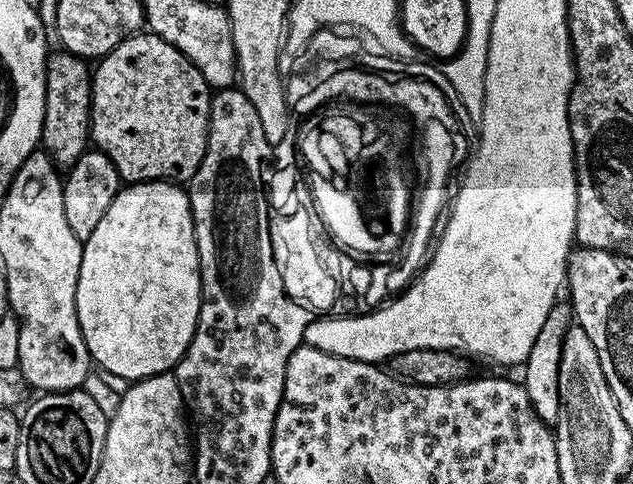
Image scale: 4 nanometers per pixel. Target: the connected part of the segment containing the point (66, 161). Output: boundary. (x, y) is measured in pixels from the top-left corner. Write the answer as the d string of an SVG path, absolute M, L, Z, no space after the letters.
M57 50L45 64L47 94L45 95L45 117L41 131L44 151L58 166L70 166L87 150L90 143L89 119L93 113L93 81L91 68L80 56Z

